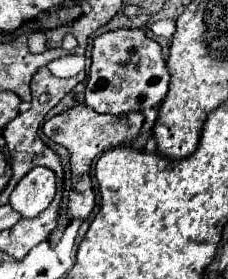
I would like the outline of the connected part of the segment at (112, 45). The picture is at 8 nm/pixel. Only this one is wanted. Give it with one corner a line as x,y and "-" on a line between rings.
115,30
101,34
93,40
93,66
89,68
89,80
85,86
85,104
101,114
121,116
127,112
143,112
161,104
169,88
169,72
165,60
161,58
161,46
147,38
143,30

